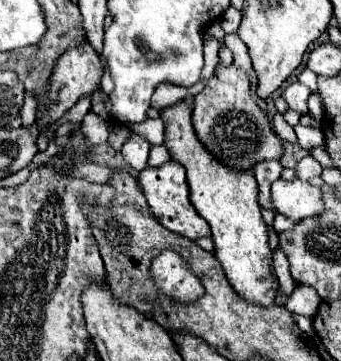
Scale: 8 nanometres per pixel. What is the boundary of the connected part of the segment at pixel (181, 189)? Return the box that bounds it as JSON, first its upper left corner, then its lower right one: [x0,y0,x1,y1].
[138,161,210,241]

